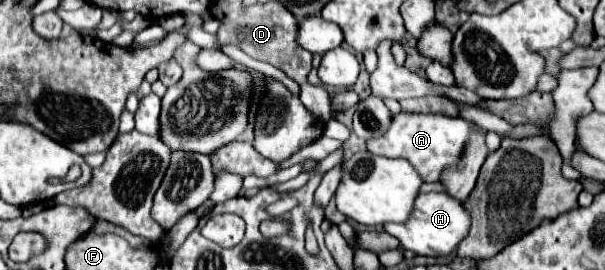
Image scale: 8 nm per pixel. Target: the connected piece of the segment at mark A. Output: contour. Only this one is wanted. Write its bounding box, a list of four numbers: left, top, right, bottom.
[366,113,472,181]

